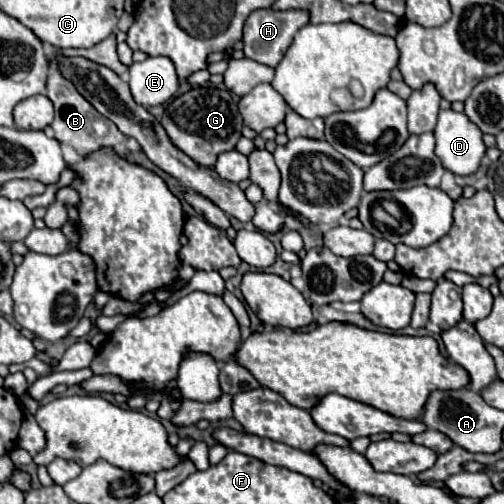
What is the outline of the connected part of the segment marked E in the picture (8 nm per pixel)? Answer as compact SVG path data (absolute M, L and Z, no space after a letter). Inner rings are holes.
M147 57L129 67L129 87L135 101L143 107L165 103L177 92L179 79L169 57Z

